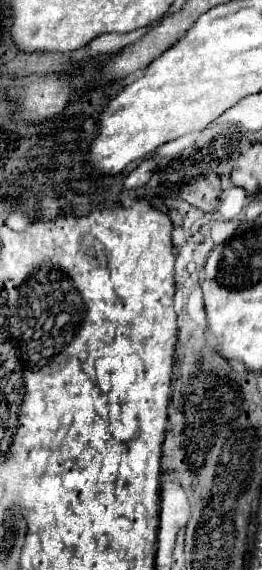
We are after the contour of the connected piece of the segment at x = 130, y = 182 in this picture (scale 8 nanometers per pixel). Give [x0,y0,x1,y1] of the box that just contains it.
[125,159,157,189]

